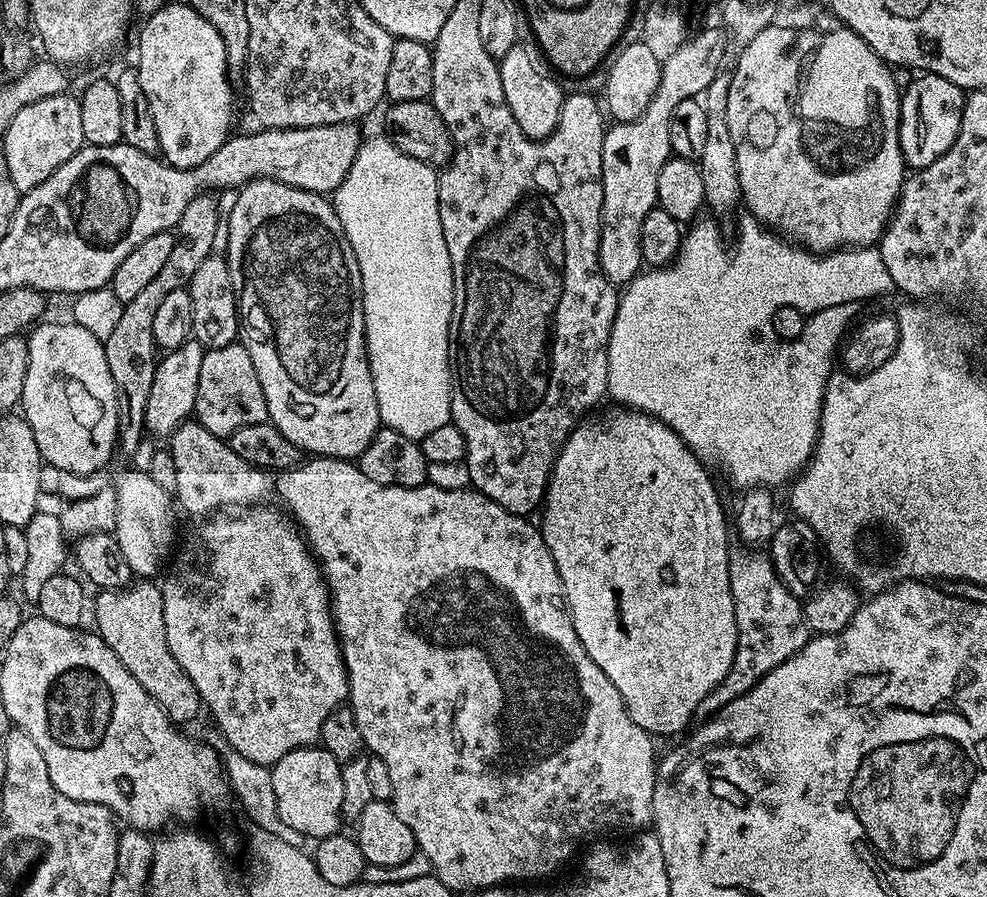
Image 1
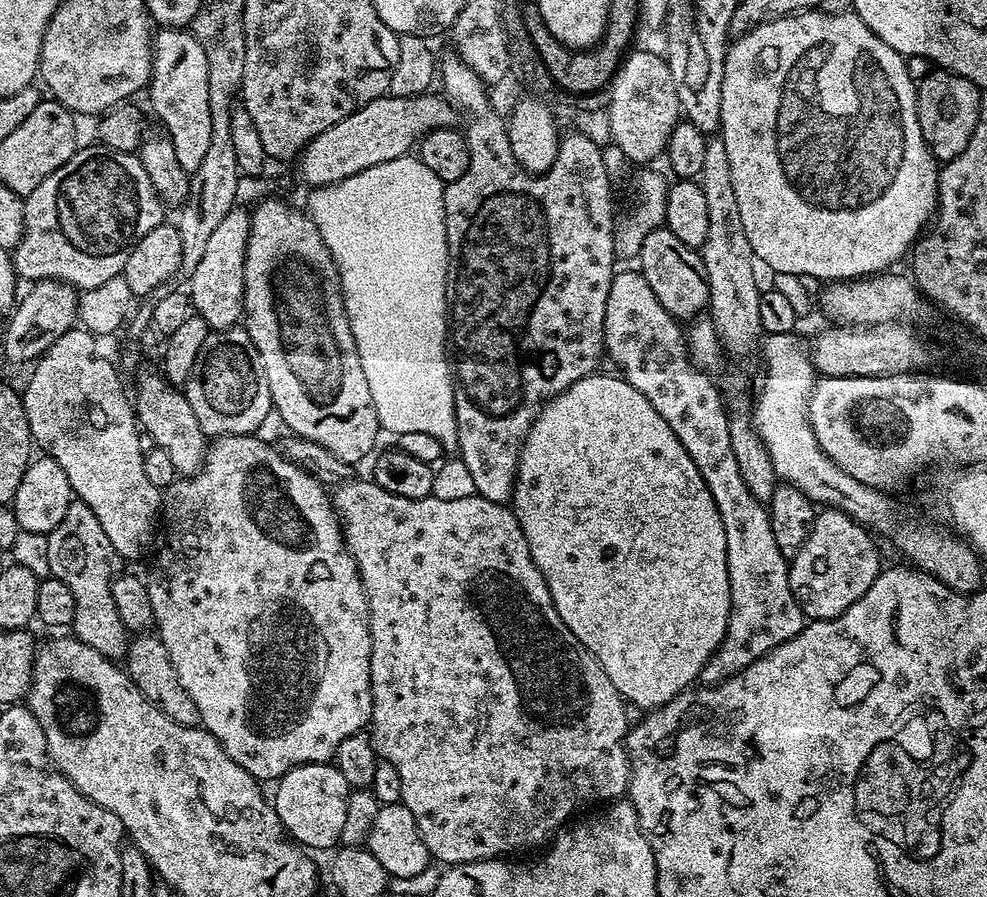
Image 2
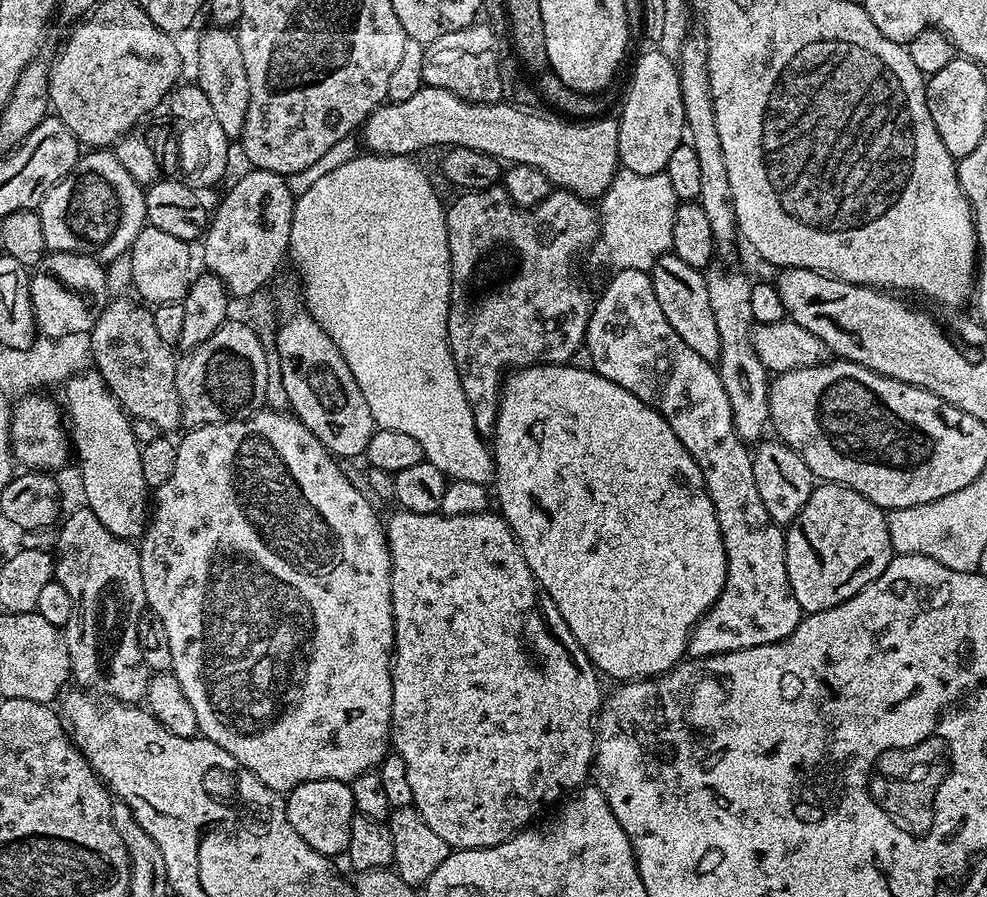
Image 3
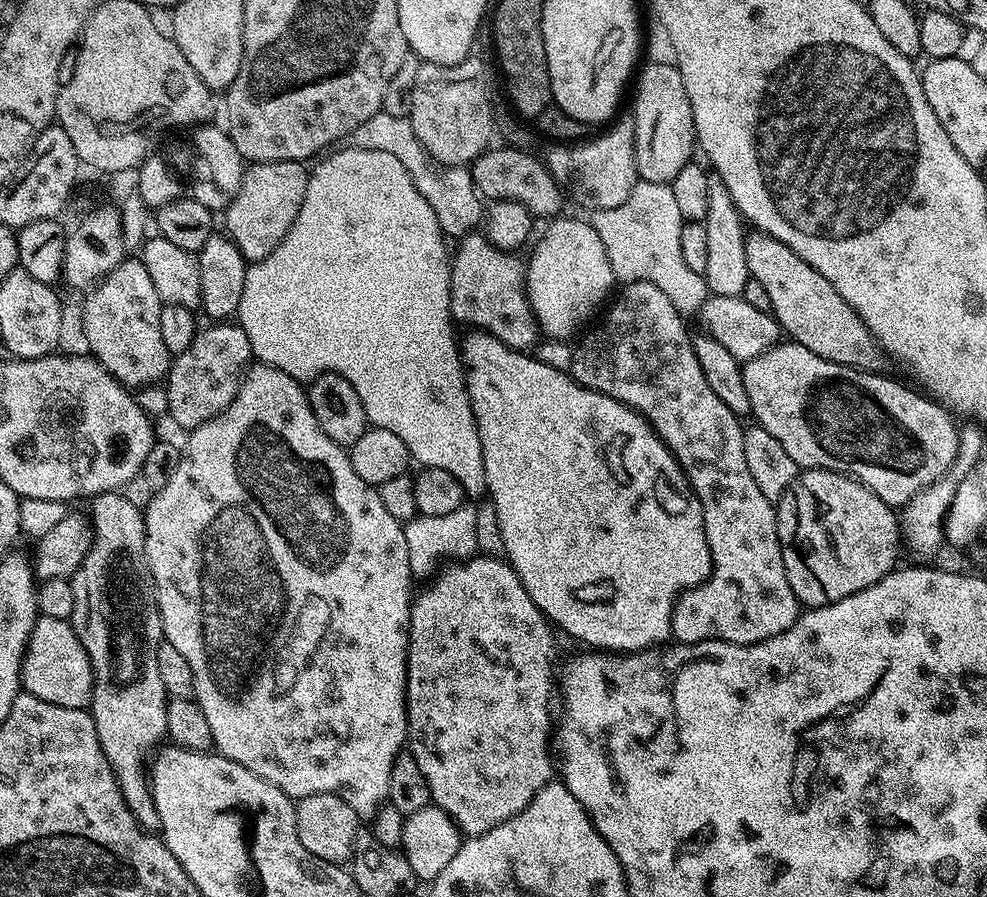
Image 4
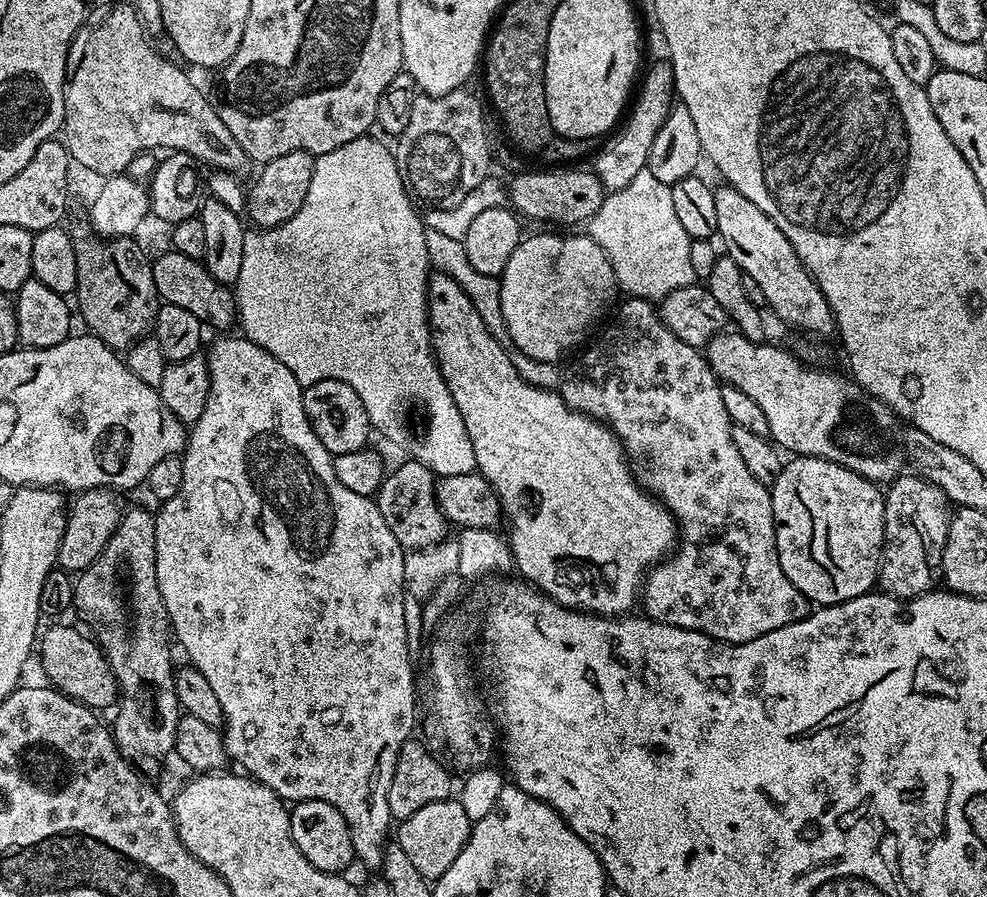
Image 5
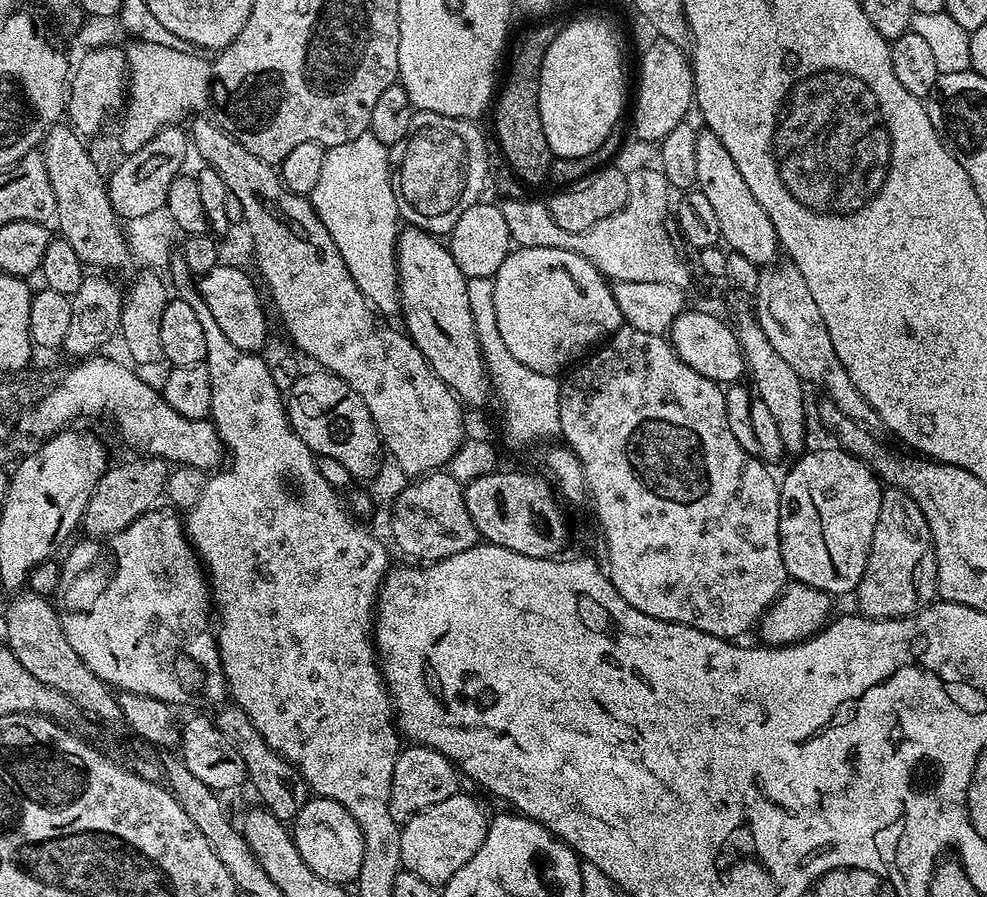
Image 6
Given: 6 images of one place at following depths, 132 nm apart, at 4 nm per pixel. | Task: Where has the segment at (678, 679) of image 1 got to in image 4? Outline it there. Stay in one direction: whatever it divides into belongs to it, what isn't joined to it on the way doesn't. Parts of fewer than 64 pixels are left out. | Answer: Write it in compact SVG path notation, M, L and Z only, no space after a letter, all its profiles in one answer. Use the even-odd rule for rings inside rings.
M472 330L467 334L469 336L465 340L463 337L459 341L460 361L464 363L464 381L478 426L478 438L482 442L486 492L497 511L503 555L518 574L522 586L526 586L526 594L530 594L534 606L538 606L538 610L542 610L542 614L561 633L564 631L566 635L581 640L588 644L584 646L589 649L626 653L663 645L663 640L667 641L672 635L672 608L681 592L698 586L712 574L712 555L706 542L704 511L675 454L664 445L651 424L630 406L601 392L580 387L580 383L572 379L568 372L554 370L554 366L546 366L546 362L537 360L535 355L506 346L489 332Z

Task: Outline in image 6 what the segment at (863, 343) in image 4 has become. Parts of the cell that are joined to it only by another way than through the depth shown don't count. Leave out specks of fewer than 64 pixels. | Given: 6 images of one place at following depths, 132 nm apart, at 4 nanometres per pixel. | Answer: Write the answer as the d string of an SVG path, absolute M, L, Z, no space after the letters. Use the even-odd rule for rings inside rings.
M707 130L697 135L696 149L698 174L695 187L706 194L714 215L718 217L721 241L731 251L742 254L742 258L750 258L750 262L758 266L771 265L777 259L776 252L781 251L780 239L775 236L774 222L770 222L770 214L762 210L762 202L758 202L758 198L754 198L750 191L750 186L746 186L746 178L742 178L738 166L732 164L730 150L726 150L720 139Z

